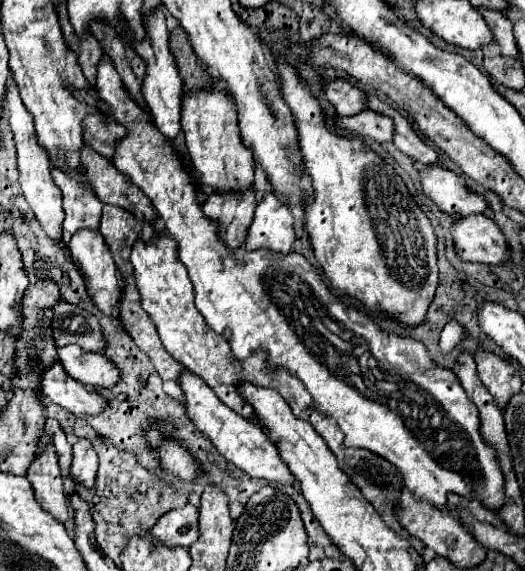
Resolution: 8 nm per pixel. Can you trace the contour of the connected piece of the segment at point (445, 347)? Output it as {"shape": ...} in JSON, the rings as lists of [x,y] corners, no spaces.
{"shape":[[[450,321],[450,323],[442,329],[442,333],[440,333],[440,351],[442,351],[442,355],[452,353],[452,349],[454,349],[460,341],[464,341],[466,337],[468,337],[466,329],[464,329],[458,321]]]}

